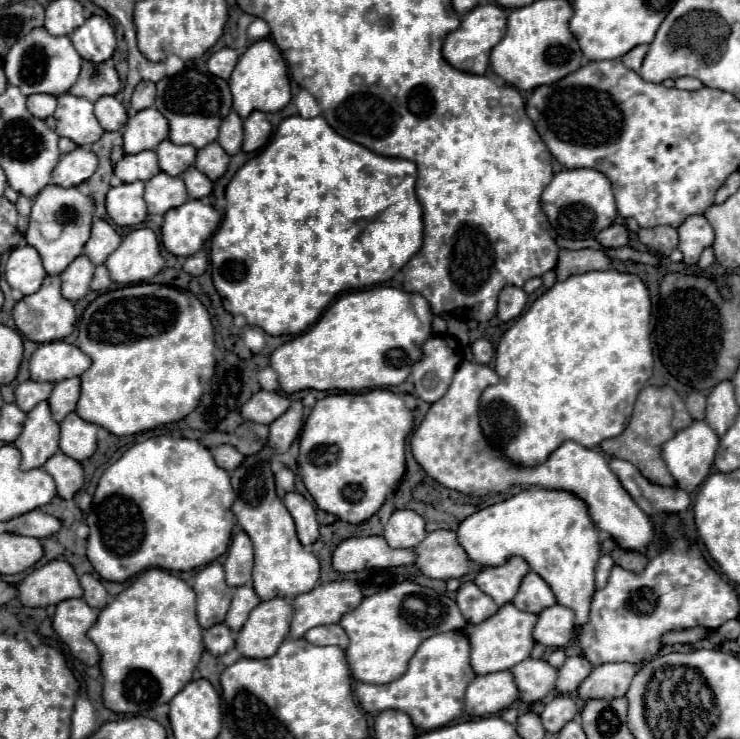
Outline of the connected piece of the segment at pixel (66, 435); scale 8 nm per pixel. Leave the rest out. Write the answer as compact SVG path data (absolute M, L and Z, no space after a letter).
M75 412L67 414L67 418L61 422L61 440L59 440L61 452L81 462L95 452L95 446L97 446L97 426L91 422L83 422Z

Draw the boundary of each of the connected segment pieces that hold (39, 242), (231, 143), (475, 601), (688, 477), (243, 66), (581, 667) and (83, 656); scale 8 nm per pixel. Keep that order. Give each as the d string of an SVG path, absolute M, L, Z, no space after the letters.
M45 186L35 196L25 240L39 252L47 274L61 274L83 252L83 246L91 232L91 220L93 220L93 198L83 196L77 188Z
M231 112L219 128L217 142L223 146L223 150L227 150L227 154L237 154L241 150L241 140L243 140L243 122L235 112Z
M475 582L461 584L455 600L457 600L457 606L459 606L463 618L469 624L479 624L485 618L489 618L491 614L495 614L495 610L499 610L499 606L493 602L493 598L489 594L481 592L475 586Z
M695 420L689 428L677 432L669 442L663 444L661 450L661 458L665 460L671 476L677 482L677 488L685 490L685 492L695 492L695 488L705 480L705 476L709 474L709 468L713 464L713 456L717 450L719 438L717 434L703 422L703 420Z
M257 40L239 58L239 62L237 62L237 66L235 66L235 70L229 78L229 88L231 88L231 94L233 94L233 110L243 120L253 110L279 112L291 100L287 62L285 62L283 54L269 40Z
M571 656L565 660L565 664L557 672L555 688L559 694L573 694L579 684L591 674L591 664L583 656Z
M83 598L59 602L53 616L53 630L69 646L73 656L87 666L95 666L99 662L99 650L85 634L93 626L95 618L97 610L91 610Z

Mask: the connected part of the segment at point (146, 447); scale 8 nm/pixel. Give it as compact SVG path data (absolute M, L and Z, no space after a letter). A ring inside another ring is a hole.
M155 436L131 446L115 464L111 464L95 490L91 510L87 514L89 538L87 558L103 580L125 582L127 578L147 570L163 568L187 572L217 560L227 552L235 518L231 511L233 488L229 474L221 470L211 452L195 440Z

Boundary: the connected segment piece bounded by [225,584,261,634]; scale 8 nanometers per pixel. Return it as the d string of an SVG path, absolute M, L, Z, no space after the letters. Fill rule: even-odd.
M245 584L245 586L239 586L233 594L233 602L231 602L231 608L227 612L227 618L225 618L225 624L231 628L233 634L237 634L241 630L241 626L245 624L249 612L259 604L259 596L255 594L253 586L251 584Z

